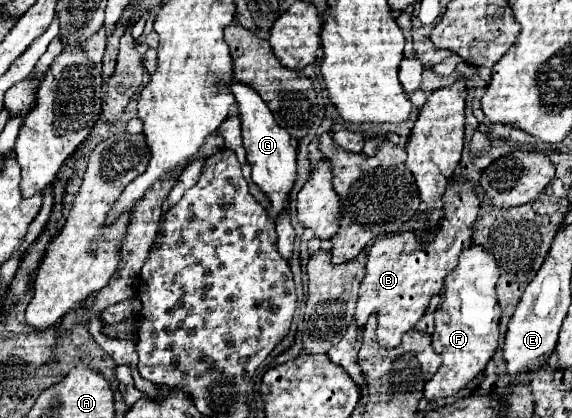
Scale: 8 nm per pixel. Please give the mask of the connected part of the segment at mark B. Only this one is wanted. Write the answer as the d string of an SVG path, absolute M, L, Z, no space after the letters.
M452 180L442 200L444 200L444 216L440 220L440 230L432 242L420 244L412 232L402 232L398 236L382 238L368 248L366 274L360 284L354 322L358 328L362 328L368 316L376 312L378 318L376 336L382 348L398 346L402 336L410 328L414 328L414 324L428 308L430 298L442 290L448 272L456 268L460 252L470 244L472 224L478 216L480 206L474 188L464 180Z

